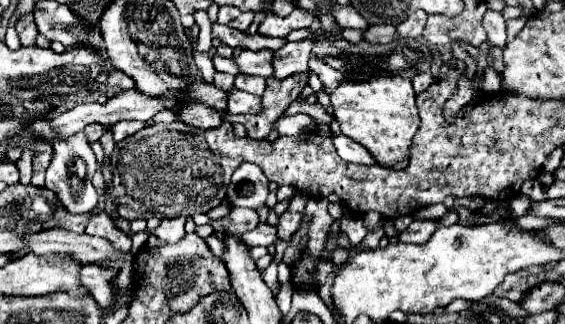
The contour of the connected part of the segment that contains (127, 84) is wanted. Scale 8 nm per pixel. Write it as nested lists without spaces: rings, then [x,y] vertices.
[[[120,70],[110,72],[108,82],[106,82],[106,96],[108,96],[108,98],[112,98],[112,96],[116,96],[118,92],[128,90],[128,88],[136,88],[136,82],[134,82],[132,78],[128,78],[128,76],[126,76],[124,72],[120,72]]]

